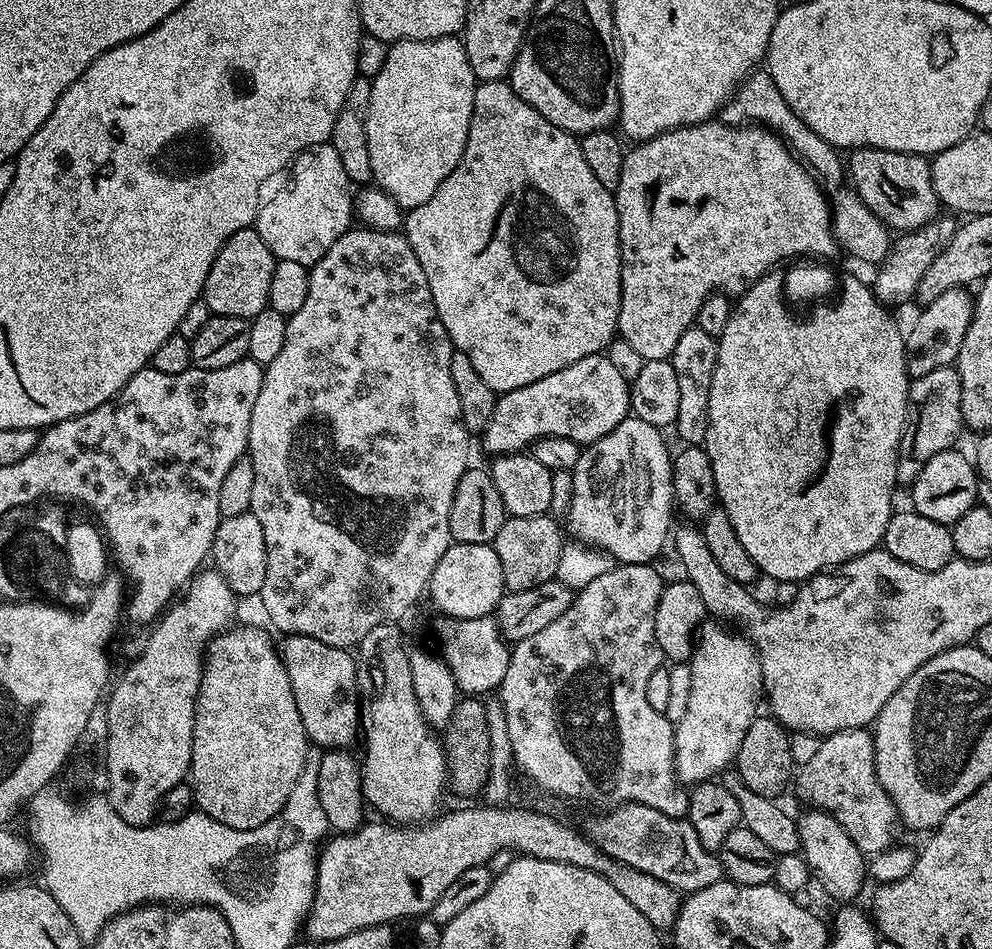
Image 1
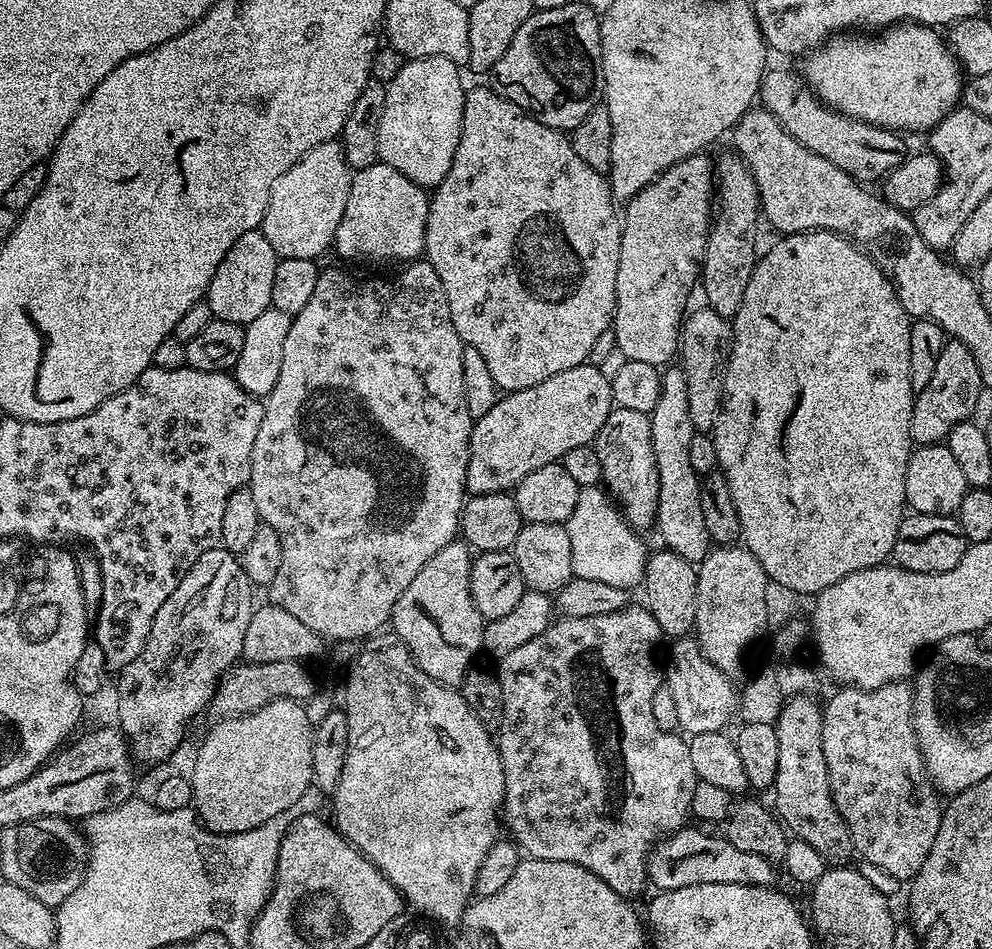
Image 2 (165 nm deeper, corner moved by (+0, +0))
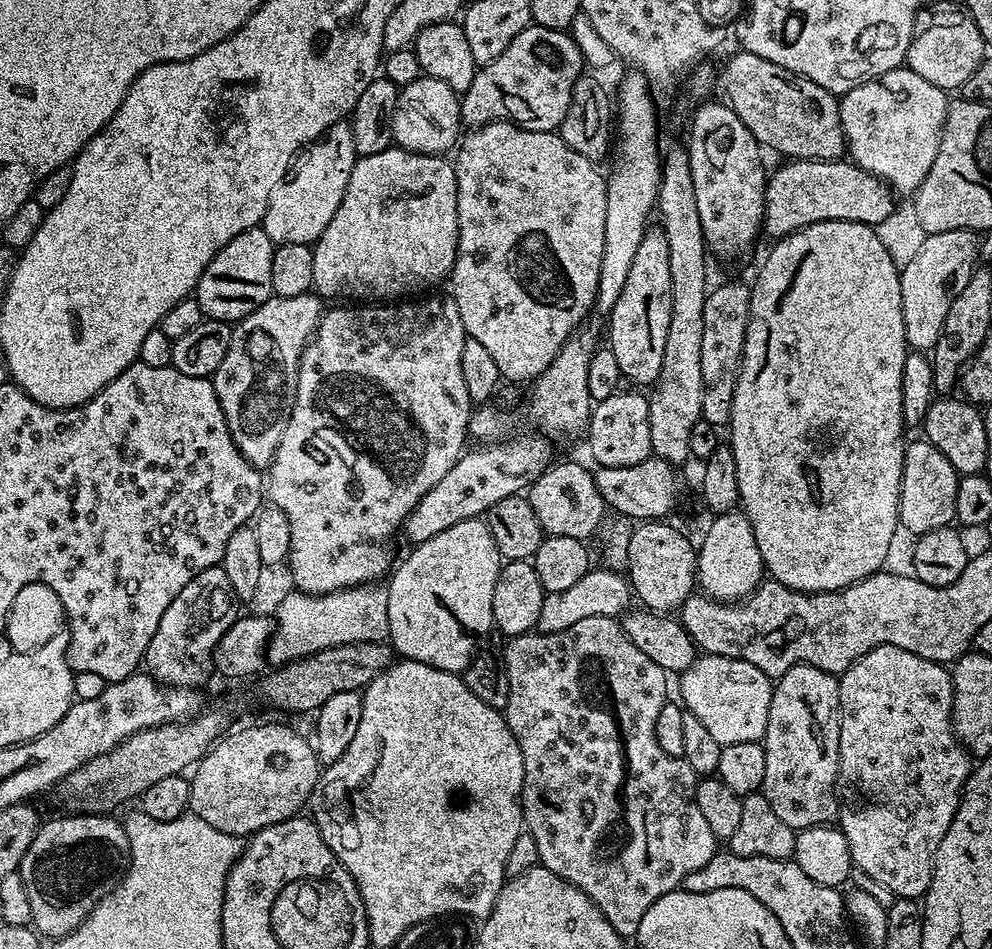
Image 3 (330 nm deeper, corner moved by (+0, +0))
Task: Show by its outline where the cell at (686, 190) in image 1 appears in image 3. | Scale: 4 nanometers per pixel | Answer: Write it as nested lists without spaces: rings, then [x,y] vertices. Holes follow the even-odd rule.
[[[652,226],[644,233],[630,265],[626,286],[622,286],[622,294],[618,294],[618,302],[614,302],[607,320],[608,344],[617,370],[633,380],[636,383],[633,385],[652,385],[658,378],[658,370],[662,370],[666,330],[670,326],[670,250],[663,227]]]

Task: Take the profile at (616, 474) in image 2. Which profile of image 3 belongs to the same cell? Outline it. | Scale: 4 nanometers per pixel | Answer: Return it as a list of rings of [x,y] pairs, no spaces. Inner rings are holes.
[[[643,391],[616,392],[605,400],[595,401],[592,417],[588,419],[586,437],[588,448],[592,451],[595,462],[601,468],[618,466],[638,466],[638,462],[647,460],[652,455],[650,442],[650,410],[648,396]]]

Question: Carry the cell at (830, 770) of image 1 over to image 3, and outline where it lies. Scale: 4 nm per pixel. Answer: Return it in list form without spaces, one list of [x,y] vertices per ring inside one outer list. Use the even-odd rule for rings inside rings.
[[[883,644],[870,650],[862,658],[858,658],[844,672],[839,673],[840,682],[840,773],[836,779],[840,815],[838,827],[844,833],[850,846],[852,863],[860,868],[876,884],[881,884],[891,895],[905,900],[923,897],[932,881],[932,864],[936,860],[938,846],[942,846],[942,838],[946,838],[946,830],[950,830],[950,822],[954,822],[954,814],[960,805],[960,793],[964,784],[972,775],[973,757],[967,748],[956,738],[952,729],[952,703],[955,690],[952,688],[952,674],[945,665],[930,662],[926,658],[918,658],[918,654],[910,654],[910,650],[902,650],[898,646]]]

